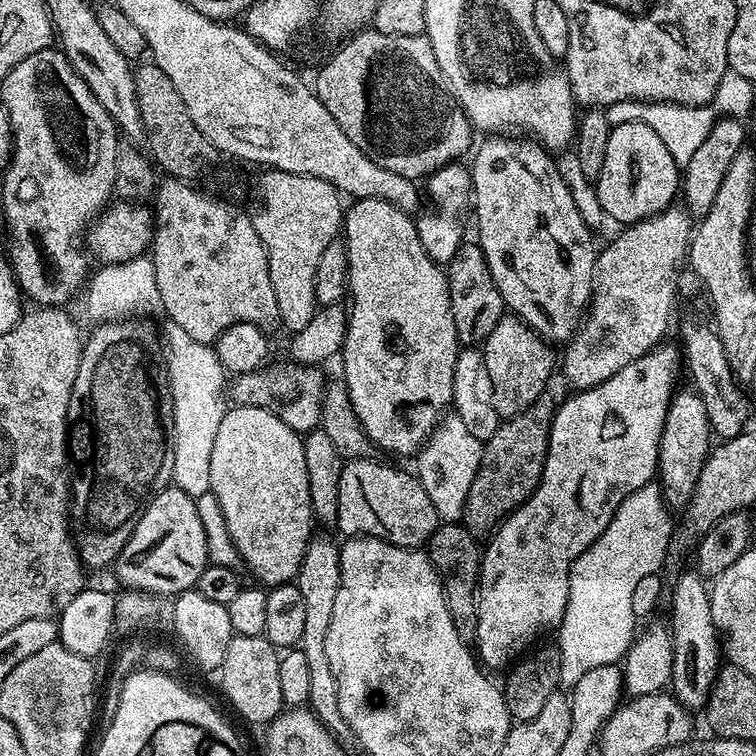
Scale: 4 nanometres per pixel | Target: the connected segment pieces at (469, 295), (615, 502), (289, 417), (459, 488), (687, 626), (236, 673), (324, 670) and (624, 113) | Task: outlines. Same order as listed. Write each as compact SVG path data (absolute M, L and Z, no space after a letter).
M471 242L461 245L460 252L446 266L446 275L450 290L450 306L454 314L454 326L461 345L483 345L499 320L506 315L506 309L480 246Z
M668 342L661 343L636 361L632 361L629 365L623 366L622 370L618 370L608 381L604 381L600 385L596 385L584 391L577 391L575 394L572 394L569 400L559 401L558 407L555 409L552 429L549 434L548 453L545 456L544 474L540 480L540 484L523 505L516 508L500 521L498 527L491 533L490 538L492 538L492 541L489 542L488 549L485 547L482 552L479 596L477 598L478 626L474 648L478 653L479 663L483 665L485 669L493 670L492 668L500 668L503 664L505 664L505 666L511 665L517 657L527 653L529 649L533 647L531 644L534 643L543 632L548 632L551 628L552 631L559 629L562 618L566 614L566 602L570 598L570 570L572 569L572 564L604 533L606 526L610 526L610 518L614 518L618 506L622 506L622 502L625 498L630 494L634 494L634 490L653 483L660 463L660 439L662 438L662 430L664 429L666 418L668 417L668 408L672 405L674 399L674 387L672 388L672 383L679 378L680 372L682 376L682 352L675 343L673 344L674 345L668 344Z
M287 362L277 368L265 366L253 372L241 372L230 384L230 400L236 406L254 406L270 410L286 426L301 434L307 434L320 423L320 411L322 410L322 398L326 383L325 369L320 366L309 366Z
M448 414L436 425L415 457L415 475L422 490L430 494L430 502L434 502L434 510L440 515L441 521L456 522L461 519L467 494L470 493L470 486L474 485L475 475L483 460L483 450L483 443L471 436L462 418L457 414Z
M699 571L684 572L676 580L672 590L672 679L671 695L685 709L703 709L710 698L710 690L722 667L720 638L711 621L709 585Z
M237 636L226 646L226 658L222 658L218 675L220 688L232 708L244 720L252 724L267 725L268 721L285 711L286 705L282 698L278 679L278 666L281 653L277 647L262 636Z
M313 538L308 541L308 549L300 563L300 571L296 573L295 585L300 588L302 599L306 604L306 623L299 651L306 654L306 662L310 665L310 694L308 704L322 723L333 734L345 731L346 725L338 710L338 682L334 682L334 670L330 670L330 662L326 658L326 634L330 630L330 618L334 614L334 598L340 593L340 549L328 540Z
M729 69L719 82L715 98L710 105L689 106L686 104L662 104L659 102L645 102L643 100L627 100L612 104L603 109L606 118L612 125L625 124L626 122L642 122L662 138L666 150L670 150L670 158L678 165L686 165L694 150L702 146L702 142L709 136L717 117L744 118L754 104L754 84L740 74L735 74Z

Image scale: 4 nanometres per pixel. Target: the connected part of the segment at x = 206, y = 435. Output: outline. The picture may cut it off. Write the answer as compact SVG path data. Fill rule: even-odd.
M169 323L166 356L168 383L172 389L172 427L174 429L174 470L172 484L193 498L210 490L210 453L214 438L226 411L226 373L217 362L215 347L205 341L190 338L182 326Z

